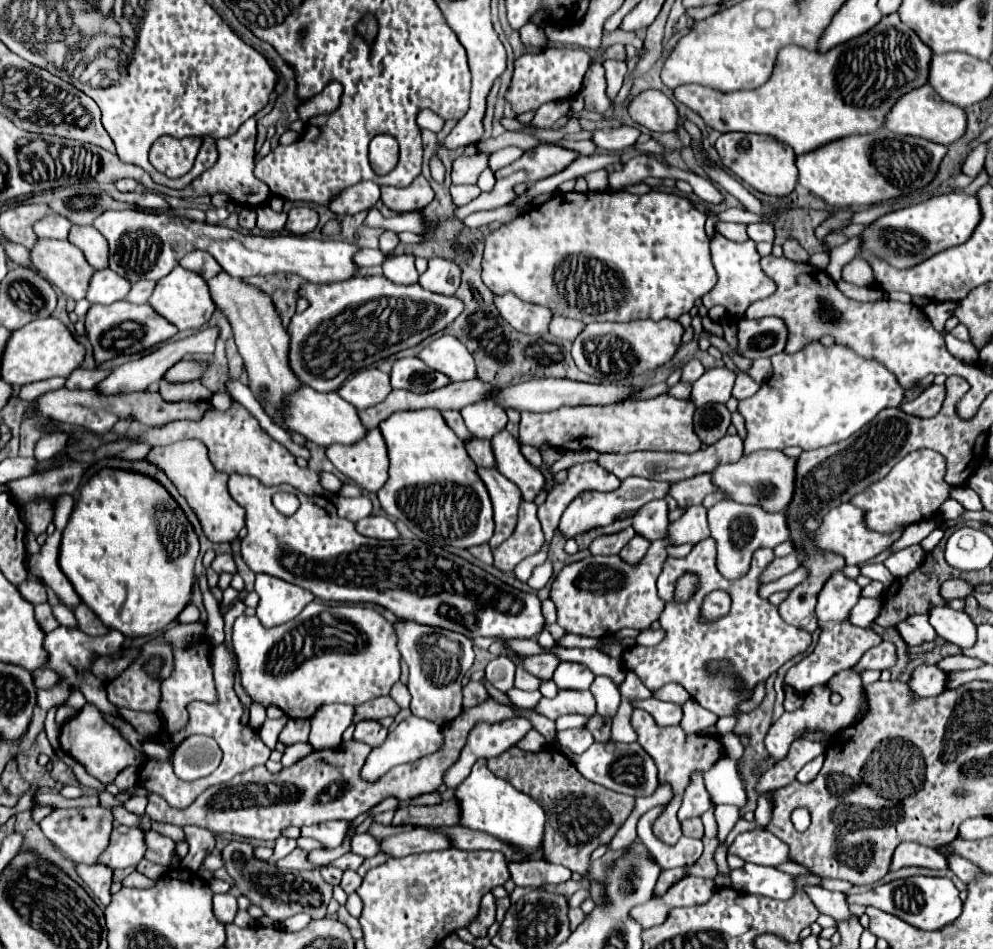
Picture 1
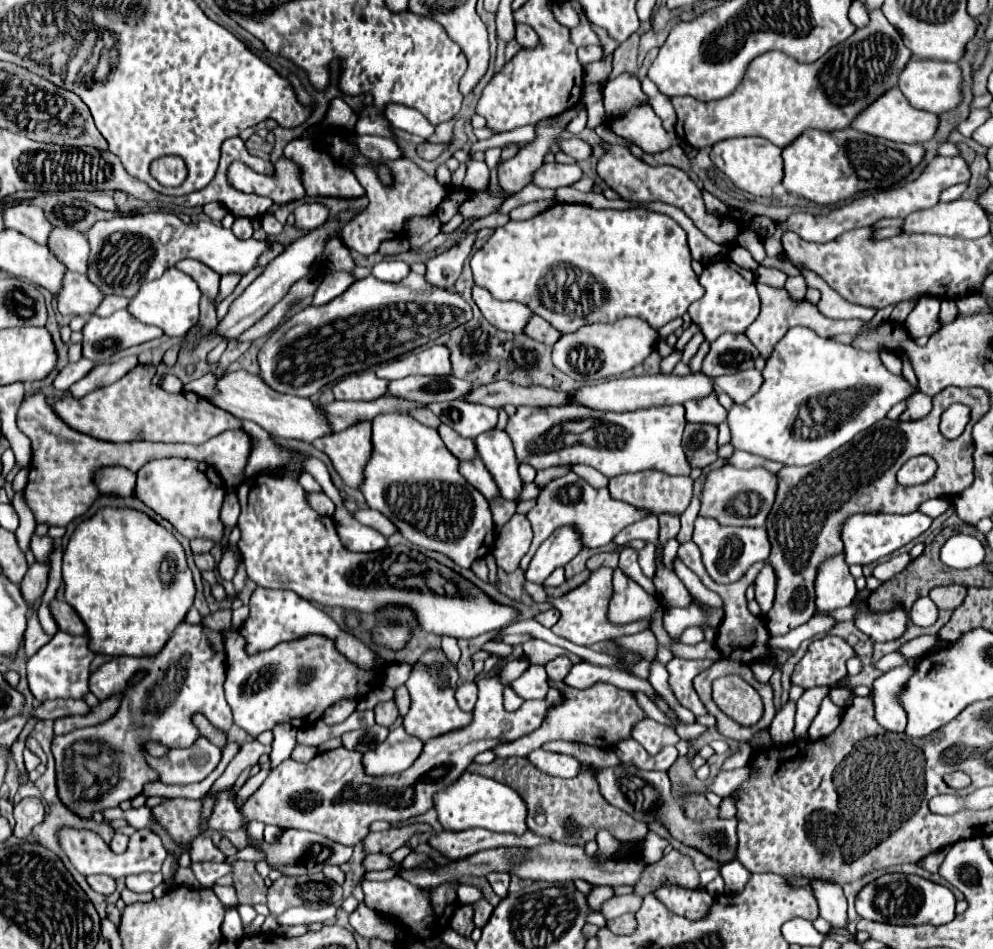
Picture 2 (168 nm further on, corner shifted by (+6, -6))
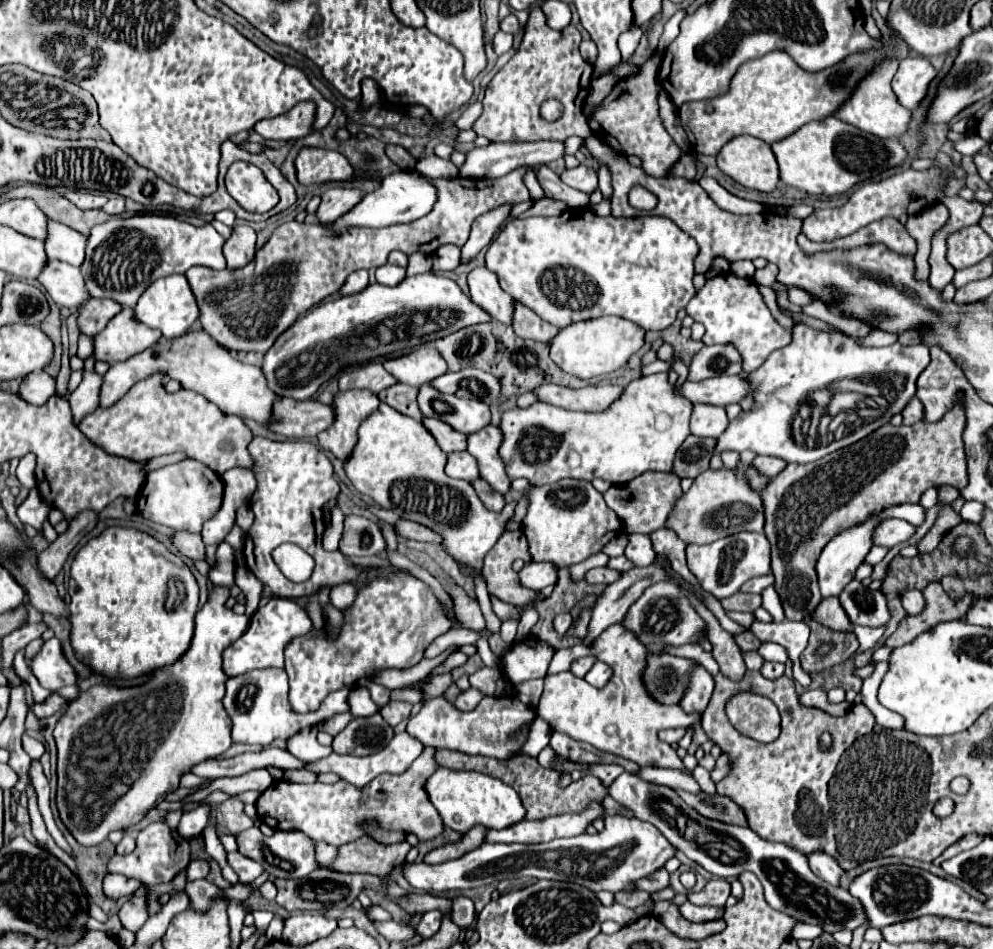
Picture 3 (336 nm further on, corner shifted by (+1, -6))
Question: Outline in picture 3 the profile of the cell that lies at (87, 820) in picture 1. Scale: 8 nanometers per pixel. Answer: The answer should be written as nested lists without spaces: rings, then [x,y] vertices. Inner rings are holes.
[[[151,823],[139,833],[133,853],[115,855],[109,861],[109,873],[121,873],[125,877],[139,879],[147,885],[157,885],[157,883],[173,881],[181,871],[189,867],[189,861],[191,861],[189,841],[183,839],[177,831],[169,829],[165,823]]]

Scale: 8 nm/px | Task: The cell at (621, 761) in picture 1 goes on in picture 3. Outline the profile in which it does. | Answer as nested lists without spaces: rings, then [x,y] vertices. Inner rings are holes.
[[[631,773],[619,775],[615,783],[609,787],[609,795],[619,805],[633,809],[633,813],[637,813],[637,819],[655,825],[675,849],[683,851],[691,861],[699,863],[711,875],[729,879],[739,877],[743,871],[755,873],[763,885],[765,901],[775,911],[787,913],[811,925],[819,925],[827,933],[835,933],[841,929],[853,931],[869,923],[865,909],[861,901],[857,901],[857,897],[853,897],[843,887],[821,881],[809,869],[805,853],[789,845],[761,839],[755,831],[747,827],[725,825],[713,819],[705,819],[693,807],[685,805],[685,801],[681,801],[681,797],[677,797],[673,789],[643,781],[641,777]]]

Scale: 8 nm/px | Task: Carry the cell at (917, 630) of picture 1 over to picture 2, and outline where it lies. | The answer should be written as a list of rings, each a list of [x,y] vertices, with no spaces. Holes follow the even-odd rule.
[[[864,605],[856,615],[856,627],[878,643],[900,639],[908,629],[906,623],[908,615],[902,609],[894,609],[892,613],[870,613],[868,605]]]

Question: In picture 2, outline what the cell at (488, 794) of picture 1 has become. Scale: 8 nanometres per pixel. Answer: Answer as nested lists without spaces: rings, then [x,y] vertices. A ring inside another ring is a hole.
[[[464,771],[454,785],[436,793],[434,807],[438,811],[438,821],[446,831],[464,831],[482,827],[496,833],[512,833],[516,837],[522,837],[528,831],[526,805],[522,797],[518,797],[514,789],[510,789],[508,785],[502,785],[478,773]]]

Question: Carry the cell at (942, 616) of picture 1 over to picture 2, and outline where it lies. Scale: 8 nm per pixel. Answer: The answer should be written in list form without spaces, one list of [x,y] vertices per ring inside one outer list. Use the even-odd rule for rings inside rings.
[[[920,597],[910,609],[910,619],[912,619],[914,625],[918,625],[922,629],[928,629],[928,627],[932,627],[936,623],[938,609],[930,601],[930,597]]]

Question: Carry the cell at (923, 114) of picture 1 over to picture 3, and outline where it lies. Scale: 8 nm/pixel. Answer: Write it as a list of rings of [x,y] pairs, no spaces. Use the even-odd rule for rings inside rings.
[[[887,57],[885,61],[881,61],[869,75],[865,75],[857,83],[853,95],[835,111],[835,117],[857,127],[857,129],[861,129],[861,131],[865,131],[865,133],[881,137],[881,139],[901,137],[907,129],[909,119],[911,119],[911,111],[905,109],[903,105],[899,105],[897,97],[893,97],[893,91],[891,91],[891,79],[893,79],[897,67],[899,67],[897,57],[891,57],[891,59]]]

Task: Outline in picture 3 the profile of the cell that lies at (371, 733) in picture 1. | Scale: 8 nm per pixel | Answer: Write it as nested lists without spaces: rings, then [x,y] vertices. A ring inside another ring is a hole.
[[[379,713],[371,717],[355,717],[349,725],[335,735],[333,751],[349,755],[373,755],[381,751],[393,739],[393,729],[383,721]]]

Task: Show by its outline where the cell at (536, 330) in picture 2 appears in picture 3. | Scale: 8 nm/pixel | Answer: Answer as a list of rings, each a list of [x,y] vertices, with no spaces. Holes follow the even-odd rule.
[[[515,301],[513,305],[513,331],[521,339],[533,339],[533,341],[545,341],[549,343],[551,337],[557,335],[557,327],[543,321],[535,311],[525,307],[523,303]]]

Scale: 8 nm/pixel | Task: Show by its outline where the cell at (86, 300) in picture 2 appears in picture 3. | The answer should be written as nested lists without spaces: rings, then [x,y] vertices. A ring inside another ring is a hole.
[[[47,261],[37,281],[45,287],[59,307],[77,307],[89,299],[79,267],[63,261]]]

